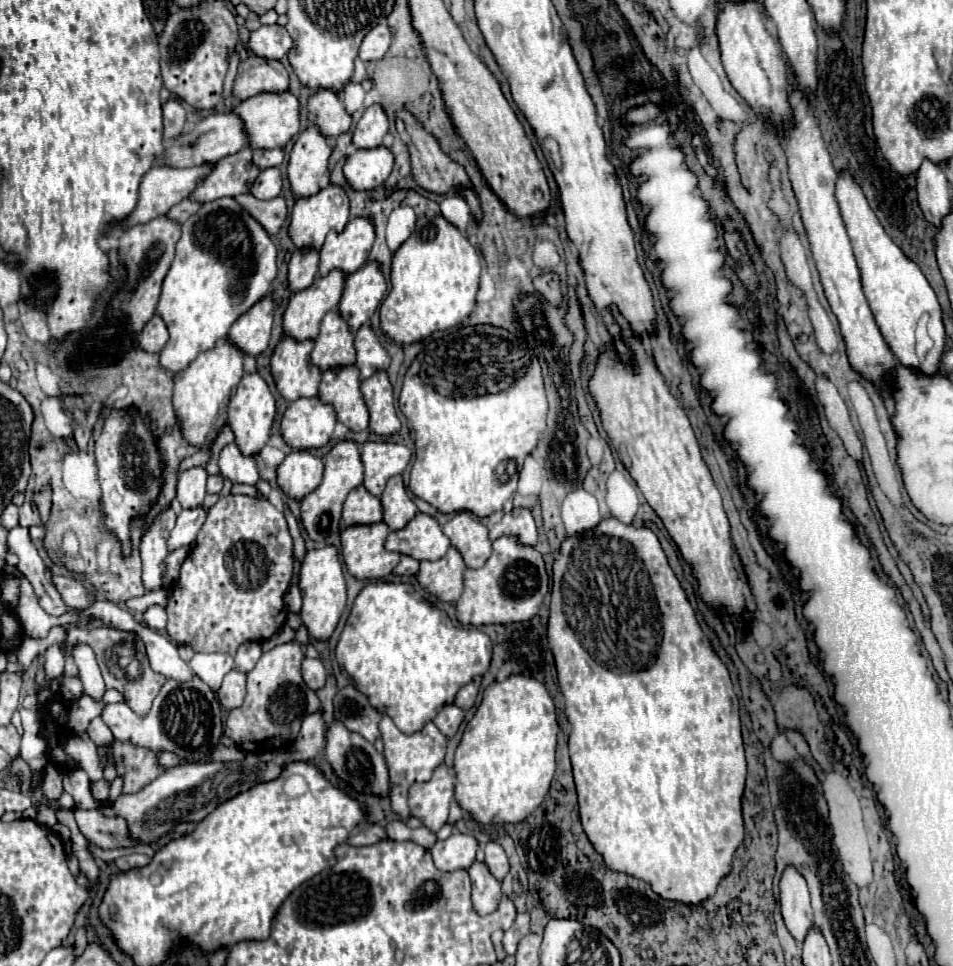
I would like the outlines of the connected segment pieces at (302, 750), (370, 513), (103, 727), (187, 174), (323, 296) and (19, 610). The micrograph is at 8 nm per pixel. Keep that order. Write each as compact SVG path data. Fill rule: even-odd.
M321 710L305 716L301 732L293 742L293 748L295 752L291 760L311 760L325 748L325 720Z
M357 486L349 492L343 504L343 522L345 526L353 524L373 524L383 520L383 506L377 496L367 492L365 486Z
M93 718L93 720L91 720L87 734L89 734L89 738L91 738L99 748L109 748L109 746L113 744L113 734L111 734L111 730L107 728L107 724L105 724L101 718Z
M167 164L161 166L151 166L151 170L143 176L141 186L139 186L139 204L133 210L133 214L119 224L121 228L131 228L133 224L145 224L145 220L153 220L153 216L161 216L167 214L175 204L179 204L181 200L189 198L189 194L199 186L199 182L215 168L215 164L201 164L201 166L193 166L193 168L173 168Z
M331 270L327 276L317 274L313 284L295 292L283 314L283 330L295 340L317 338L321 318L337 308L345 290L345 272Z
M21 580L21 594L19 594L19 606L15 608L15 616L19 618L25 634L31 638L47 638L47 634L53 626L69 623L84 626L92 621L91 618L71 612L66 612L60 617L49 616L39 606L37 596L27 580Z

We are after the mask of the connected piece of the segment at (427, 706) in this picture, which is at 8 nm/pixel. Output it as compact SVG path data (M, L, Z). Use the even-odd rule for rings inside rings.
M369 582L355 598L345 628L337 642L337 662L349 674L351 682L369 696L369 702L393 718L405 734L421 730L445 704L453 704L455 694L475 676L487 672L491 662L491 640L477 628L453 626L447 612L437 610L423 600L411 584L403 582Z

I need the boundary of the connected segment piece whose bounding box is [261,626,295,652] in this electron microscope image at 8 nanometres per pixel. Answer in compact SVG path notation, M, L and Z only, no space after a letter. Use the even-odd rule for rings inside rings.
M283 626L277 634L273 634L269 640L263 640L261 642L261 646L263 646L263 650L267 652L267 650L271 650L271 648L275 648L277 644L283 644L283 642L291 642L295 638L295 630L293 628L289 628L289 626Z

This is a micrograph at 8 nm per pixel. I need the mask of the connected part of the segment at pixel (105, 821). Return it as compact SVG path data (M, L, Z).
M75 810L75 820L81 834L99 848L119 848L119 846L135 846L127 836L125 820L121 818L105 818L97 810Z

